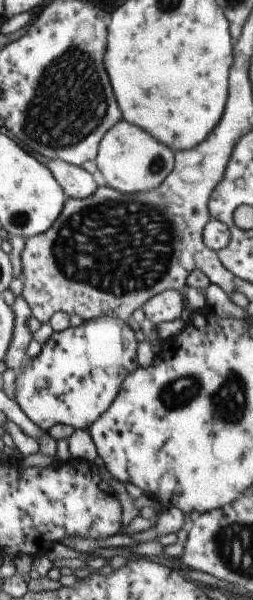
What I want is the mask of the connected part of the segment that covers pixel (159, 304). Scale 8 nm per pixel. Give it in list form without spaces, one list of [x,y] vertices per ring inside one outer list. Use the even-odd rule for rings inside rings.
[[[165,290],[147,300],[141,306],[141,310],[152,325],[158,325],[169,320],[177,320],[185,306],[187,307],[184,293]]]

